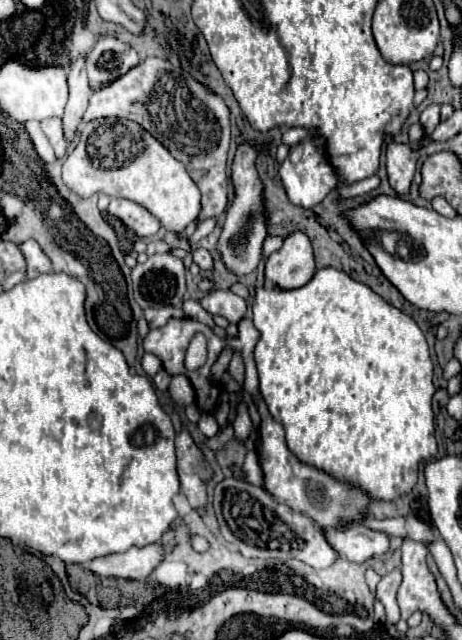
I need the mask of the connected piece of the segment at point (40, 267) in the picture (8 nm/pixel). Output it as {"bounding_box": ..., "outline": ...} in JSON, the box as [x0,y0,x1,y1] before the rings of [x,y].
{"bounding_box":[20,240,52,280],"outline":[[[28,240],[28,242],[20,244],[20,250],[22,250],[26,264],[28,264],[28,270],[26,270],[28,280],[34,280],[38,274],[52,272],[52,262],[50,262],[48,254],[38,246],[38,242]]]}

